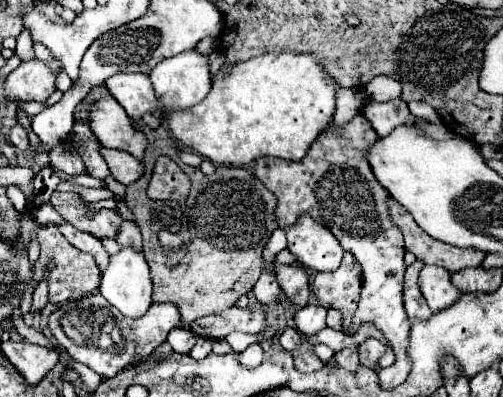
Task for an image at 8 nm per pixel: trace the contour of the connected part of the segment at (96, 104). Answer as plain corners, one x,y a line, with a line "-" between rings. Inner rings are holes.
104,84
92,86
90,92
100,92
100,98
90,104
90,128
106,148
116,148
130,152
138,160
142,160
142,154
148,146
148,138
144,132
136,132
130,124
130,118
126,116
124,108
110,96

